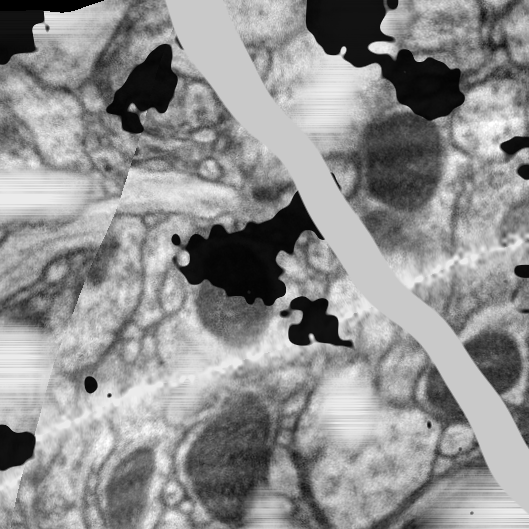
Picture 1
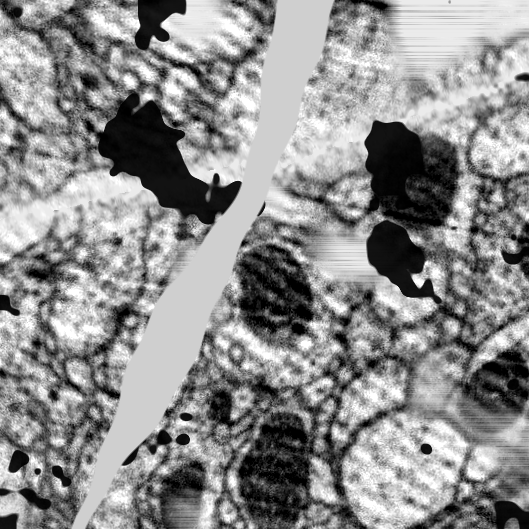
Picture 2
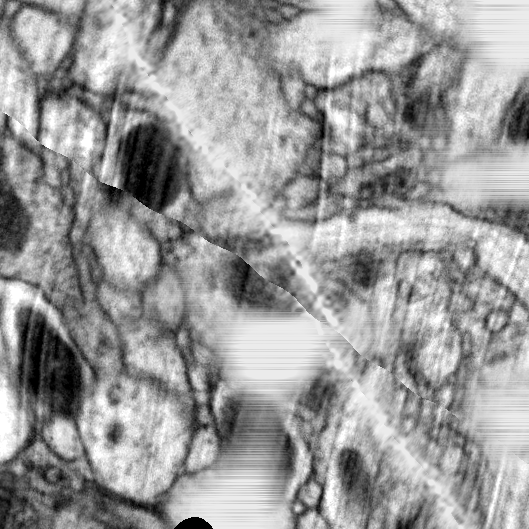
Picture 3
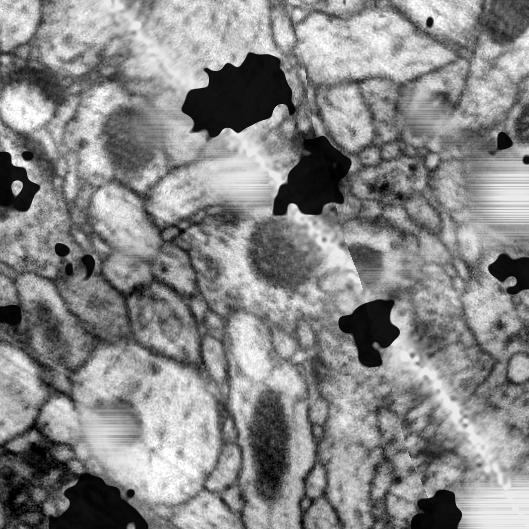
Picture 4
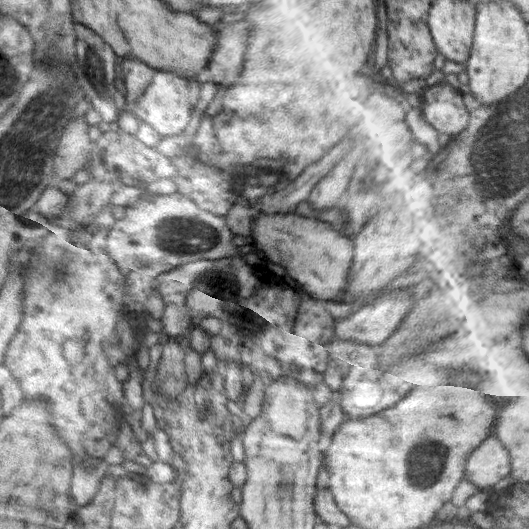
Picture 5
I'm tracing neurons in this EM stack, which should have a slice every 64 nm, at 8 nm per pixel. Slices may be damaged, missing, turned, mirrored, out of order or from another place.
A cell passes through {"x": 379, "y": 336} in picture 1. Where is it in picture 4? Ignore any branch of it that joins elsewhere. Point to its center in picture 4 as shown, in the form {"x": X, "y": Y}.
{"x": 126, "y": 273}

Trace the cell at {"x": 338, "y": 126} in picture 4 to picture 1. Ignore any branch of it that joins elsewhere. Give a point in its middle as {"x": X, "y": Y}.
{"x": 201, "y": 111}

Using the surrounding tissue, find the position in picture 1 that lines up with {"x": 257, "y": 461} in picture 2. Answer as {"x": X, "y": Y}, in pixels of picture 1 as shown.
{"x": 212, "y": 442}

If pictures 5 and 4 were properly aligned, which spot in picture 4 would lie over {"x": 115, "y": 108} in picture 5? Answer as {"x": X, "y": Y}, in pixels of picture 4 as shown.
{"x": 411, "y": 135}

